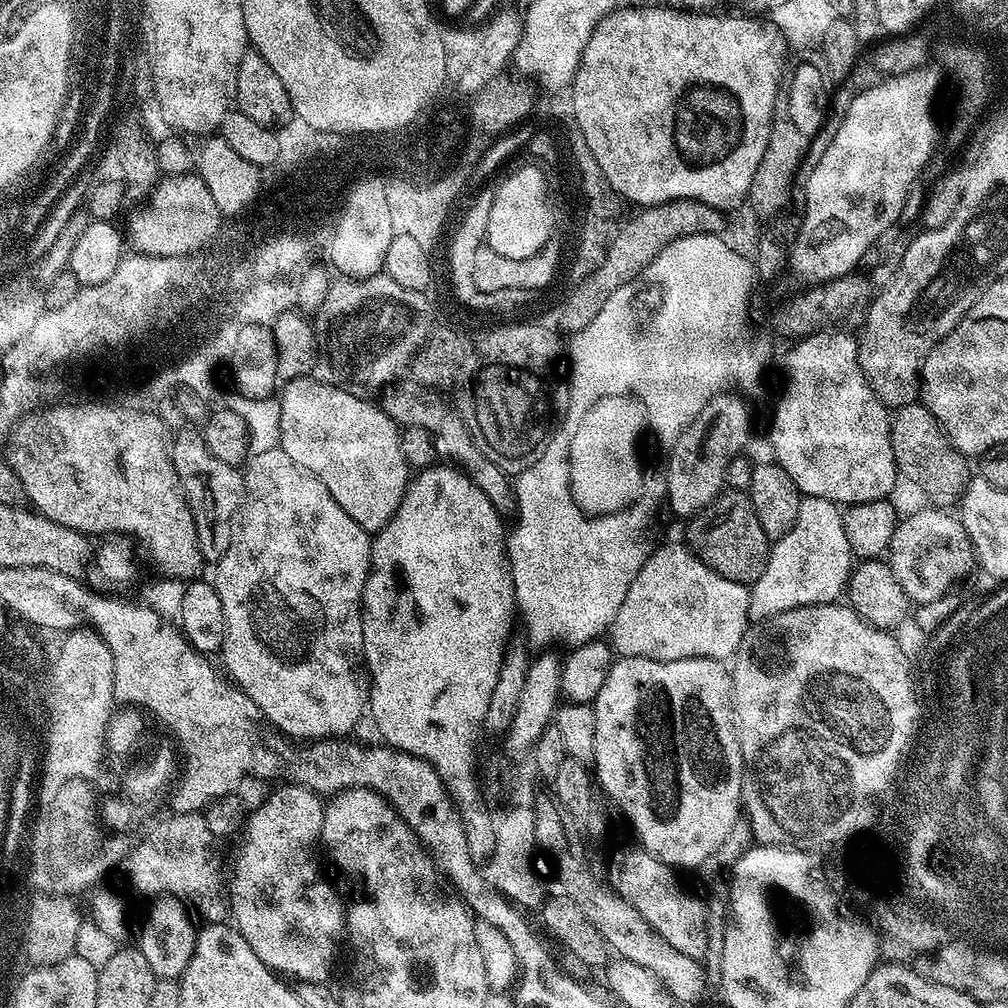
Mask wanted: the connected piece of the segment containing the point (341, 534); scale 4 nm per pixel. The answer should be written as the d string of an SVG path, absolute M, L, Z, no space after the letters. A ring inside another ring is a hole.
M279 446L265 453L253 455L247 461L244 473L244 502L240 505L238 523L235 525L230 550L215 561L216 577L214 583L218 590L218 598L222 598L222 635L224 637L223 671L241 688L242 691L258 706L269 724L275 726L289 738L297 741L315 742L325 738L344 738L360 719L365 719L366 709L370 704L370 677L364 663L364 618L362 601L368 571L372 568L373 537L334 502L330 490L310 470L298 466L290 454L283 452Z

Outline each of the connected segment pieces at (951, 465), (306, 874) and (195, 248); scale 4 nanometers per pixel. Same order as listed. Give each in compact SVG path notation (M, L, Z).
M923 402L907 404L895 409L891 417L892 445L896 459L896 471L901 477L913 480L924 491L929 505L952 506L964 495L968 486L970 471L968 472L969 457L955 448L948 440L948 435L941 430L940 423L930 414L930 410Z
M288 782L276 787L269 791L262 806L251 809L242 829L245 844L236 856L236 869L230 872L230 916L236 919L236 931L246 938L250 950L262 958L267 968L289 981L323 985L336 964L340 939L346 936L345 901L340 901L330 881L320 877L320 864L316 861L316 847L322 844L325 801L300 784Z
M195 171L187 172L186 174L182 174L181 176L164 176L161 179L160 183L156 186L156 191L152 193L150 197L150 203L147 206L149 208L144 208L140 213L137 214L136 217L132 220L132 240L130 236L130 244L133 249L137 253L144 253L146 255L162 255L162 254L172 254L173 252L186 252L190 253L203 253L205 249L204 247L207 244L212 244L216 240L216 235L220 232L220 223L222 223L222 217L220 211L218 210L218 206L214 203L214 198L210 194L210 189L206 187L206 182L202 182L202 178Z

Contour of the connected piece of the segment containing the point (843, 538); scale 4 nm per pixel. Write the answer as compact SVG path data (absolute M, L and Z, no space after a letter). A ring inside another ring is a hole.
M804 496L798 506L798 518L785 536L771 545L766 570L762 578L751 585L748 593L748 615L753 621L770 620L786 610L807 604L830 604L841 599L848 578L852 575L854 557L848 535L844 529L844 512L826 498Z

